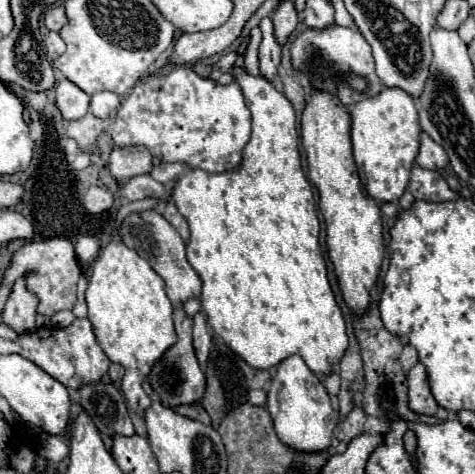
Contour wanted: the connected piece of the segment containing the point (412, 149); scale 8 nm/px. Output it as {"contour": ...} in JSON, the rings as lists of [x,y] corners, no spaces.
{"contour":[[[385,88],[379,96],[357,102],[353,108],[349,108],[349,112],[353,118],[353,124],[351,124],[353,158],[357,165],[357,174],[367,188],[367,194],[373,200],[377,200],[379,204],[397,202],[403,196],[403,192],[407,190],[409,172],[411,172],[411,166],[413,166],[413,160],[415,160],[417,148],[419,148],[421,128],[419,128],[419,118],[417,118],[413,98],[405,92],[401,92],[399,88]]]}

